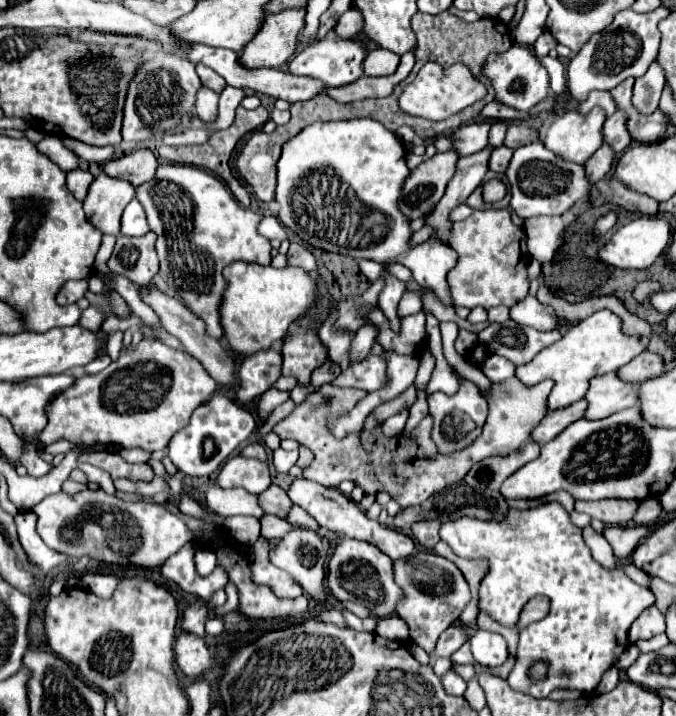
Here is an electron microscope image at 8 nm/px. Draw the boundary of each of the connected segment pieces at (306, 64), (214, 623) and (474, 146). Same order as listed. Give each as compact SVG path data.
M332 30L324 40L308 44L300 54L296 54L288 68L292 74L298 76L320 78L326 86L346 86L364 74L362 72L364 58L366 58L366 46L362 40L342 40Z
M210 616L208 620L206 620L206 634L210 634L210 636L214 636L214 638L220 638L224 631L224 624L220 617Z
M488 122L460 126L454 134L450 134L452 150L456 150L458 156L470 156L484 150L488 146L488 130L490 130Z

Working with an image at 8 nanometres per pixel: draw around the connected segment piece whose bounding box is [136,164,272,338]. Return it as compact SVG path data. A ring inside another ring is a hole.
M160 164L156 178L142 184L136 190L140 204L144 204L148 224L158 236L156 252L160 258L160 272L154 280L142 286L148 294L152 288L166 296L180 300L206 324L206 334L212 338L222 338L220 328L220 296L226 288L222 276L224 266L236 260L256 260L258 264L270 264L270 240L258 234L260 214L242 208L226 184L192 166Z

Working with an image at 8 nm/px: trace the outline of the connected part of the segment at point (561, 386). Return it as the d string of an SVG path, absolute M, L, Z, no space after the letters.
M600 310L586 320L574 324L558 342L544 348L534 360L516 366L516 378L526 384L534 386L546 378L554 380L554 388L548 396L548 410L566 408L568 404L574 404L576 400L584 398L584 392L588 390L588 380L594 376L602 376L606 372L614 372L616 368L628 364L632 356L638 356L648 346L648 340L636 338L636 336L624 336L620 332L620 318L616 318L608 310Z

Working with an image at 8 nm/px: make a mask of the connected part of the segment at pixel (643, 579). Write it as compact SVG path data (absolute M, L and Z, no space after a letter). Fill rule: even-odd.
M628 564L624 570L628 572L628 576L632 576L632 580L636 580L636 584L650 586L650 576L644 570L638 570L634 564Z

